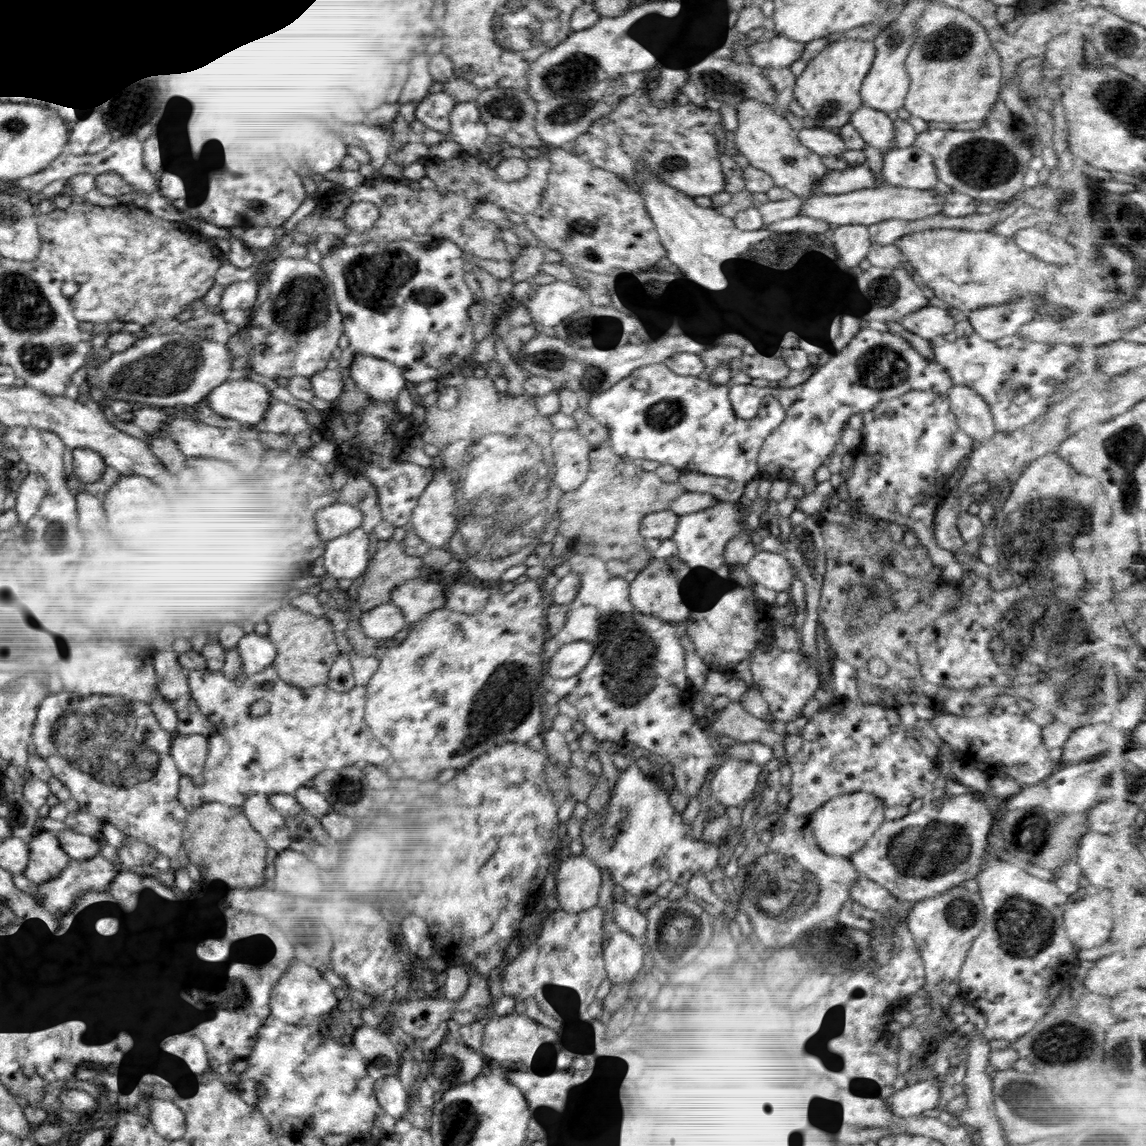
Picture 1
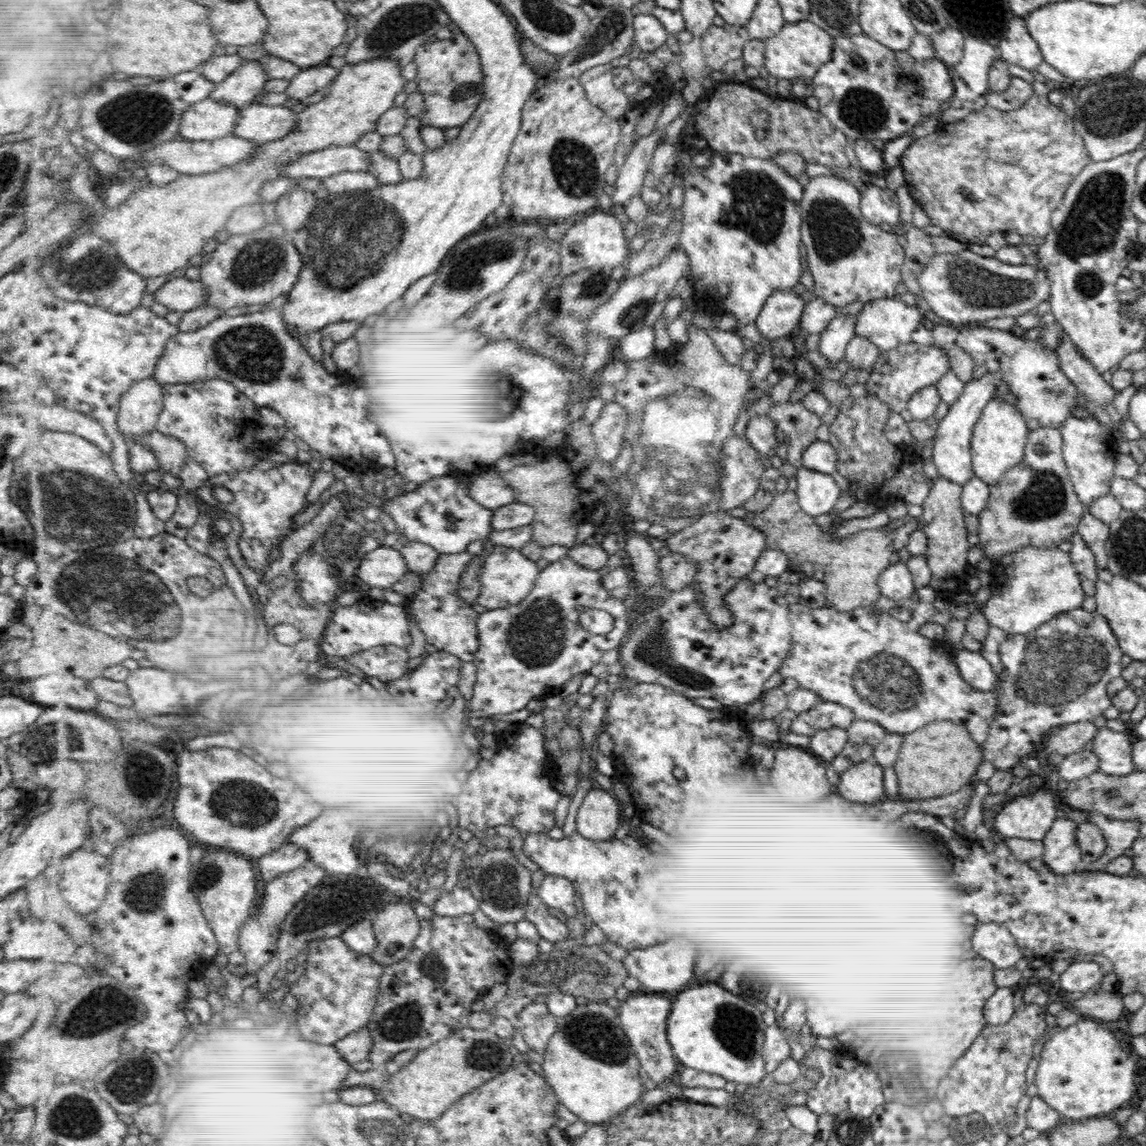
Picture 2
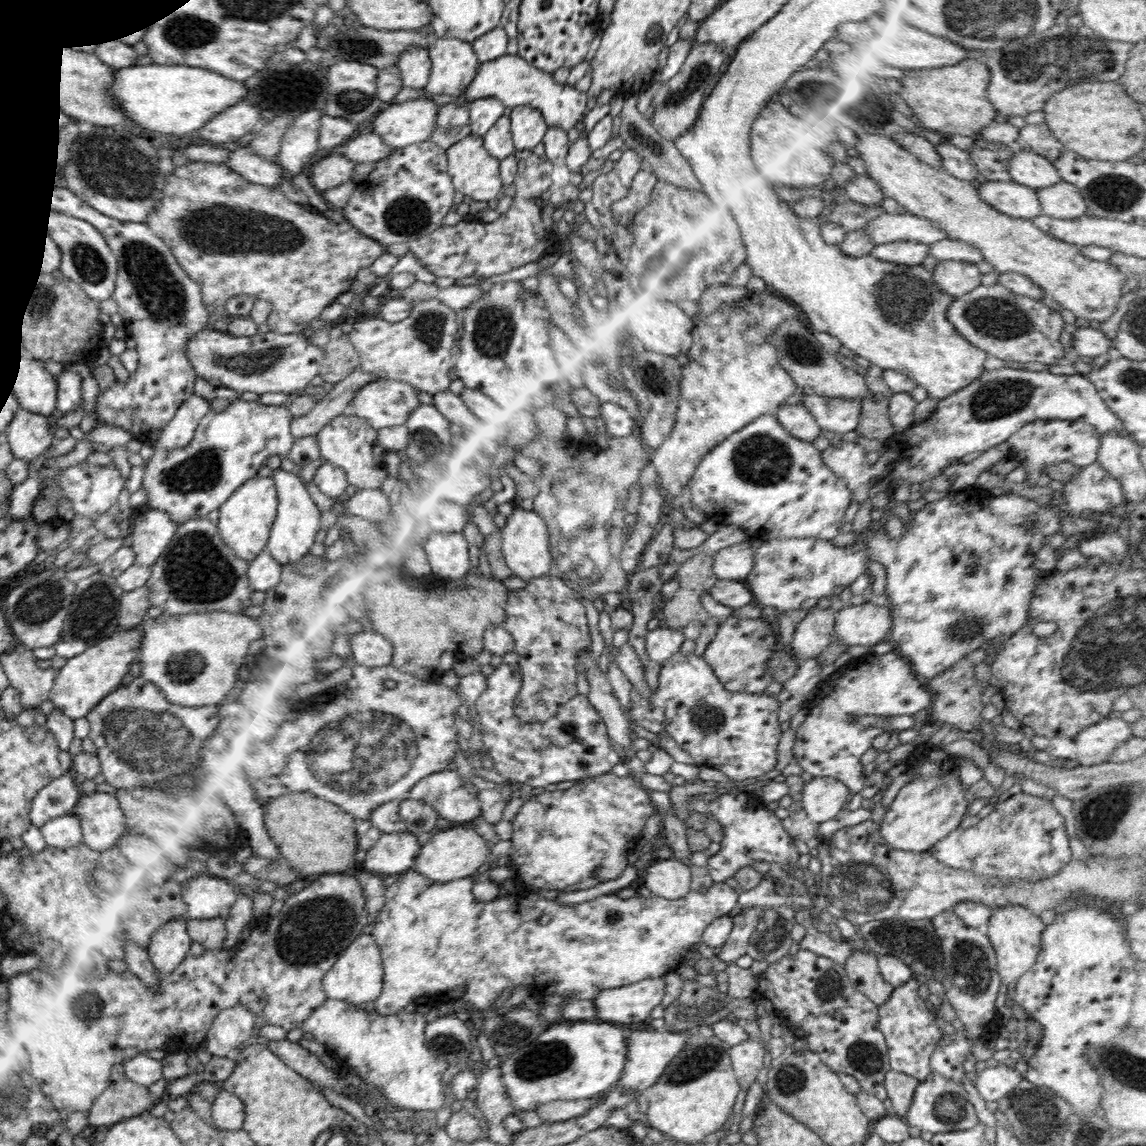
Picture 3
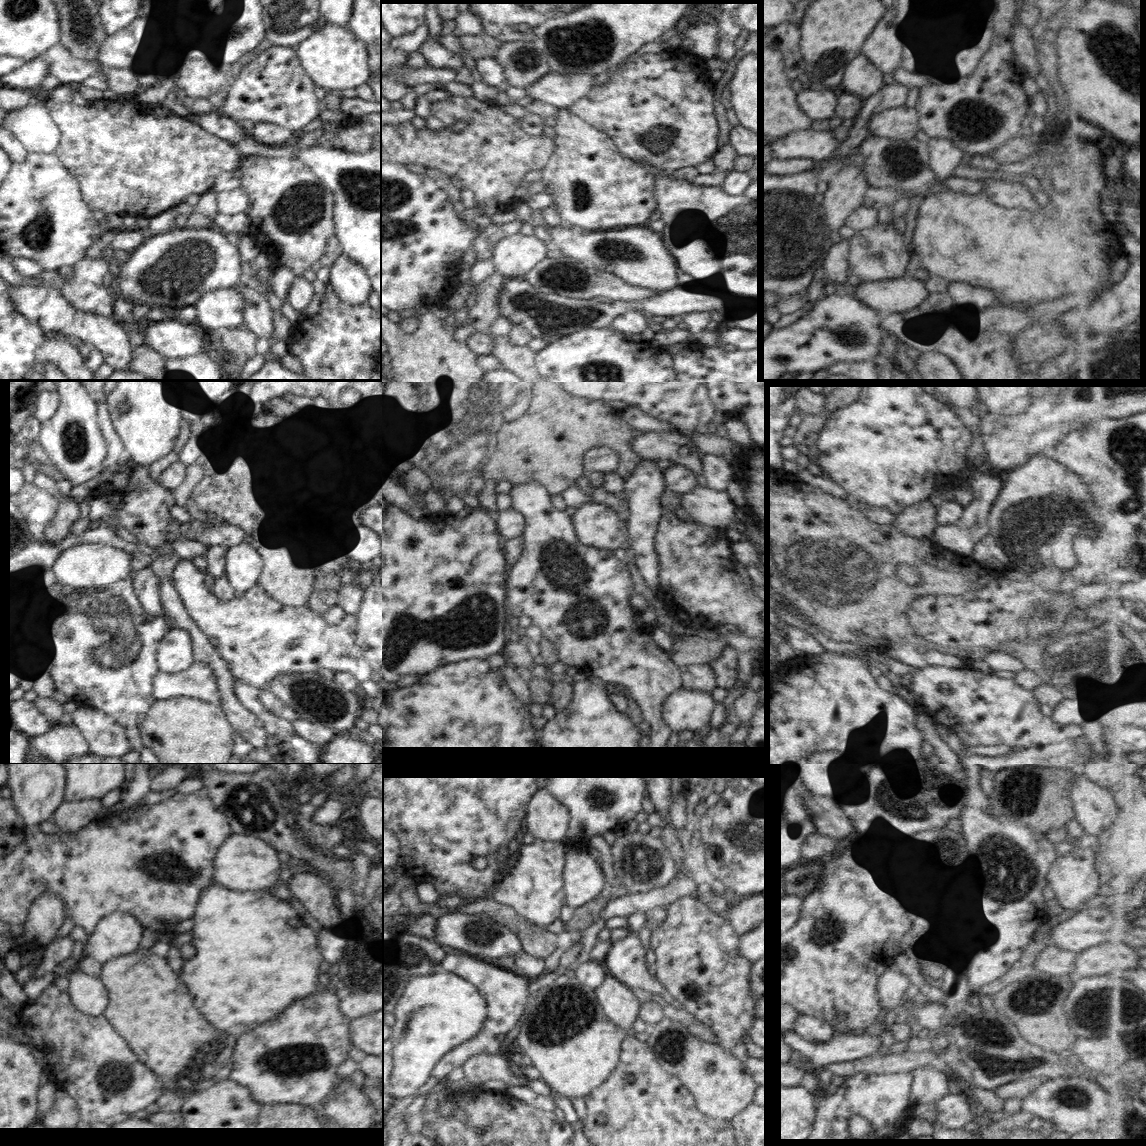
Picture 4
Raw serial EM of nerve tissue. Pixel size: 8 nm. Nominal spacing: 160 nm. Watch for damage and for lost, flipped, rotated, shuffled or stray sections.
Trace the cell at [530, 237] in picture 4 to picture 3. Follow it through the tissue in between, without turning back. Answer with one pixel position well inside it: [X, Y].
[668, 329]

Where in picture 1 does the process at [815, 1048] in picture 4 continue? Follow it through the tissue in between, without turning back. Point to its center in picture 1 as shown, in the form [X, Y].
[915, 1099]

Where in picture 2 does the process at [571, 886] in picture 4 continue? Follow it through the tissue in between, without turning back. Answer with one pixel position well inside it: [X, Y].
[558, 893]

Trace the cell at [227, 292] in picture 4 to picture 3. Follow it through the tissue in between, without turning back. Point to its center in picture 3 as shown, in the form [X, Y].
[385, 403]

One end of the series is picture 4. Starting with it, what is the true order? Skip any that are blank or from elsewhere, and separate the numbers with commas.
4, 1, 2, 3

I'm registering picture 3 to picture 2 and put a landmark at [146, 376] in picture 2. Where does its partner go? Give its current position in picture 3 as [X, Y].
[1102, 413]

